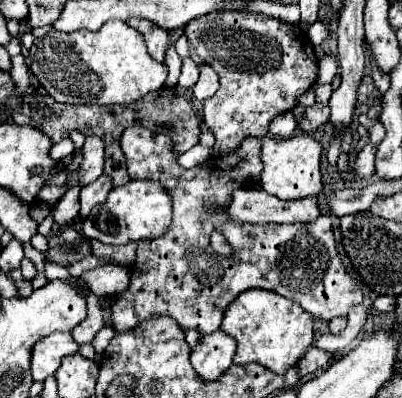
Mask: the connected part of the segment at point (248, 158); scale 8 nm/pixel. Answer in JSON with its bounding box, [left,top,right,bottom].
[111,126,363,336]

